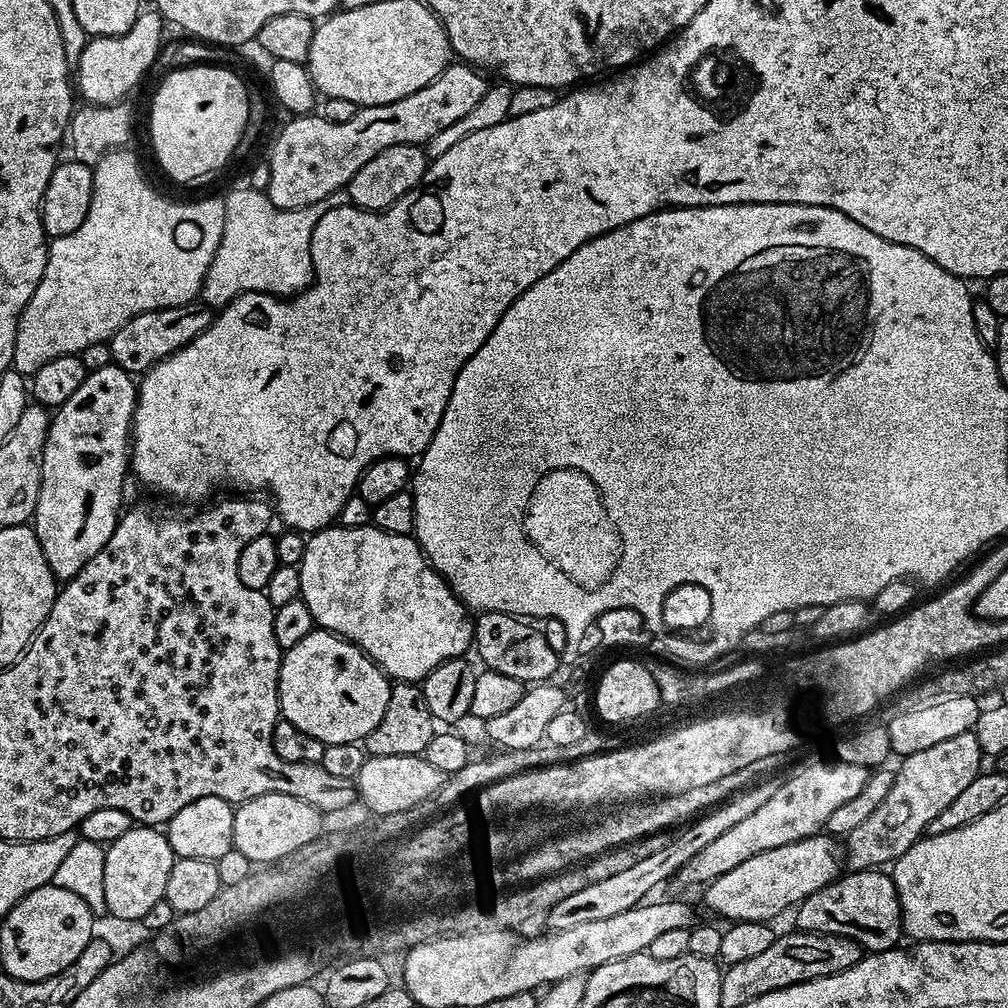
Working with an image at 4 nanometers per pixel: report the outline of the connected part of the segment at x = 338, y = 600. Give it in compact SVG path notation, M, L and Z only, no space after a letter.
M329 526L318 532L311 533L307 537L302 554L302 562L298 565L300 569L300 599L310 606L310 614L313 621L323 631L333 632L343 640L356 644L380 667L385 676L396 682L420 682L424 677L429 676L435 668L442 666L447 660L458 660L465 655L464 651L471 649L474 644L474 620L469 609L452 592L452 587L447 584L428 563L424 551L420 549L415 535L403 536L402 534L386 534L386 530L378 530L371 526L367 528L342 528Z

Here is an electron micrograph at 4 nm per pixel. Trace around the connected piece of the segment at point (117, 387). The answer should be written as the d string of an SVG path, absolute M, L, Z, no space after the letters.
M115 363L102 366L102 370L94 370L88 373L88 377L82 382L82 386L78 386L78 390L74 390L74 394L70 394L70 398L66 398L66 402L55 409L52 416L52 425L48 427L48 437L46 438L46 446L42 454L42 466L40 467L40 493L38 494L38 502L36 503L36 515L34 517L34 527L36 536L40 539L42 550L46 554L46 562L50 566L50 570L57 578L57 581L67 582L70 578L74 578L74 574L78 574L78 570L82 570L82 566L86 566L86 562L90 562L90 558L94 558L94 554L98 554L98 550L102 550L102 546L106 546L106 542L110 538L110 534L114 534L116 522L122 515L122 507L120 508L120 495L124 492L124 472L130 468L130 441L132 439L132 415L136 409L136 394L138 384L129 373L125 372Z

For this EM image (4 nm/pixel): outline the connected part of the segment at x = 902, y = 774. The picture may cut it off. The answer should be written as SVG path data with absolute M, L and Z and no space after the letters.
M975 731L963 732L958 734L958 738L949 738L946 742L938 742L938 746L930 746L926 750L918 750L918 754L903 757L899 761L900 768L895 769L896 780L890 786L890 794L886 794L878 810L874 810L874 814L870 814L870 818L866 818L866 822L862 822L862 826L858 826L858 830L846 838L847 867L852 870L880 870L895 864L898 858L902 858L902 854L906 854L906 850L910 850L910 846L914 846L927 833L935 816L941 810L946 810L956 795L980 775L980 760L982 761L982 753Z

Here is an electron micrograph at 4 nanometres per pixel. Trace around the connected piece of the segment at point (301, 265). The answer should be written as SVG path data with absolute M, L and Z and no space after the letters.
M250 188L231 190L223 197L224 225L214 262L206 270L199 299L219 310L243 292L269 292L272 296L291 297L311 285L312 235L318 218L326 210L349 203L347 191L332 192L326 200L294 210L275 208L267 191Z

